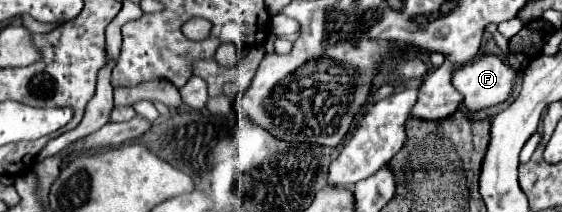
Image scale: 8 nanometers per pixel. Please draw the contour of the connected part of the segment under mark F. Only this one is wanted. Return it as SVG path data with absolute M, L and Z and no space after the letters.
M479 55L471 65L453 71L453 87L464 97L469 113L497 105L507 99L517 83L519 71L501 63L495 55Z

